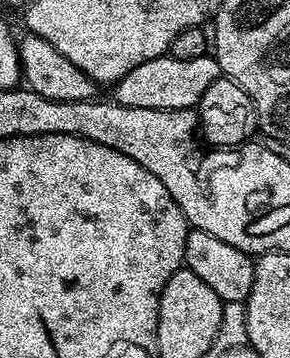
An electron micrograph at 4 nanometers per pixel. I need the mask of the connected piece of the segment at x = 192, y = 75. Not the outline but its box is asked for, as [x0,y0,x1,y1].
[114,55,221,109]

